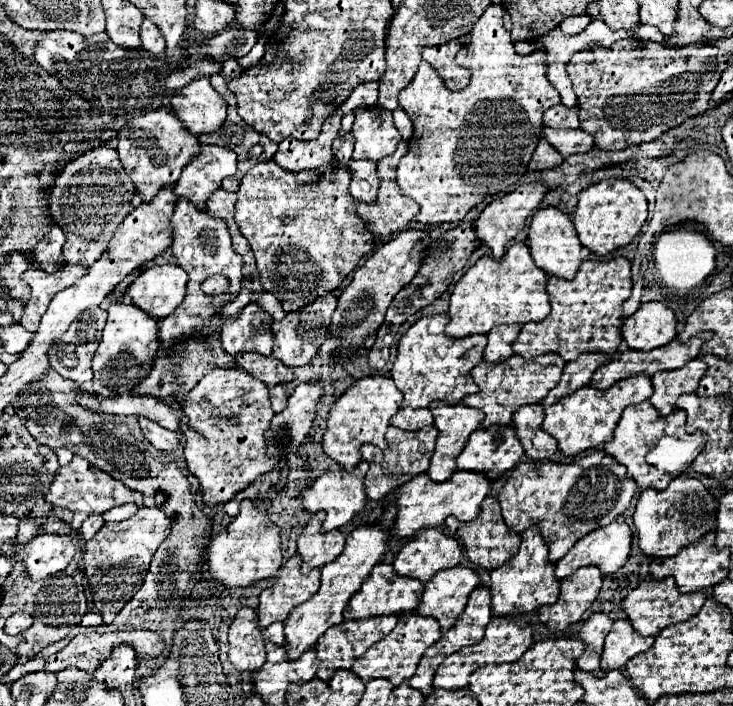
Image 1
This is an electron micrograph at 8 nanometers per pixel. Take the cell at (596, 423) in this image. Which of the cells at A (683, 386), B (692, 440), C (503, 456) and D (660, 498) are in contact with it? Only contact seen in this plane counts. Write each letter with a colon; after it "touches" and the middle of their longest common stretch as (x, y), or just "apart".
A: touches (652, 389)
B: touches (620, 418)
C: apart
D: apart

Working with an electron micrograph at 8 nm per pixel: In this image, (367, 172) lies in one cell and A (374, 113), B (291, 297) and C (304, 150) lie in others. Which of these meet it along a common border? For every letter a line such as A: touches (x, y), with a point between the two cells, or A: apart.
A: touches (364, 159)
B: touches (349, 183)
C: apart

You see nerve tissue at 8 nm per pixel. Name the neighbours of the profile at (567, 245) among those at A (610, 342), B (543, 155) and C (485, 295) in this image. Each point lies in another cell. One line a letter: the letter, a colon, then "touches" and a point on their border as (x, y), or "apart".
A: touches (564, 278)
B: apart
C: touches (534, 260)

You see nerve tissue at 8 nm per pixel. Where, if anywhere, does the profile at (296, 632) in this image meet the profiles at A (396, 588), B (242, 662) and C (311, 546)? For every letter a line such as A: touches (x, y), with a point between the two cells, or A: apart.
A: touches (356, 590)
B: touches (284, 634)
C: touches (337, 555)

